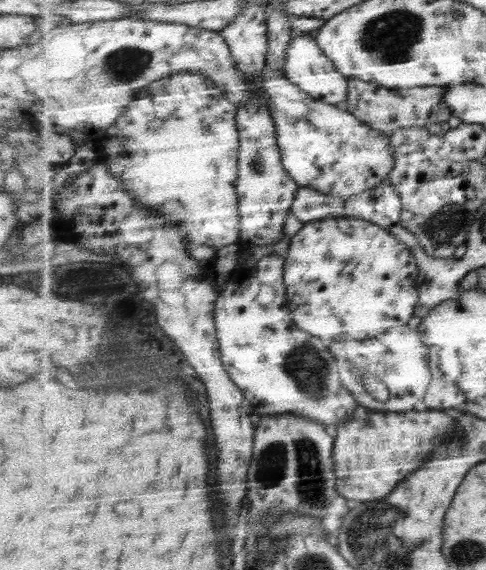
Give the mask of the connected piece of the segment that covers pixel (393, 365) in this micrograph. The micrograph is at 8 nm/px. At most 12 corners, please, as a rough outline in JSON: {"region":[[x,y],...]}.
{"region":[[405,325],[333,340],[344,385],[381,412],[422,408],[430,346]]}

